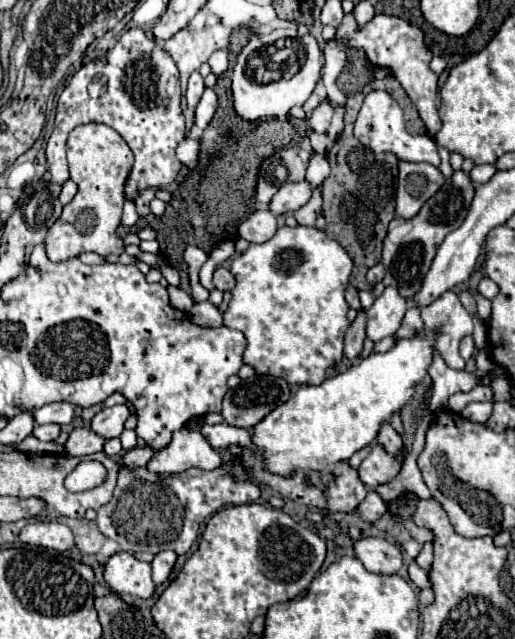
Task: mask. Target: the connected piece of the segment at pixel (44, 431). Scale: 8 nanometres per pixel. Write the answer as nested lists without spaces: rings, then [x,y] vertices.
[[[43,424],[43,426],[35,426],[33,428],[33,436],[39,438],[39,440],[45,440],[45,442],[51,442],[59,436],[61,428],[57,424]]]

